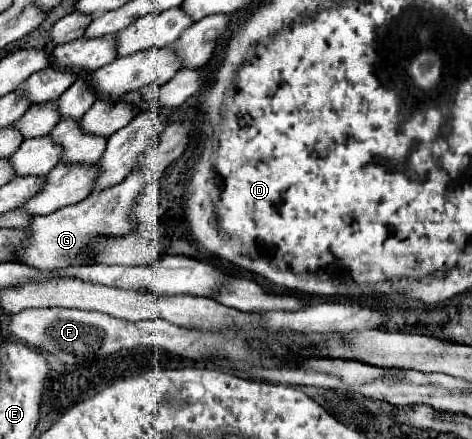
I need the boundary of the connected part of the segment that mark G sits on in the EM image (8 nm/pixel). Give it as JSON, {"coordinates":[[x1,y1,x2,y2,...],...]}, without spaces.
{"coordinates":[[132,169,124,181,110,185,108,189,94,191,76,205,62,207,50,215,34,217,30,227,26,227,26,231,30,233,30,239,18,251,20,263,26,263,36,269,90,265,94,257,94,253,90,251,90,245,96,235,124,235,134,231,132,219,128,217,128,213,132,211,132,201,136,199,136,193,140,191,140,187,146,185,144,173,146,173,144,169]]}

